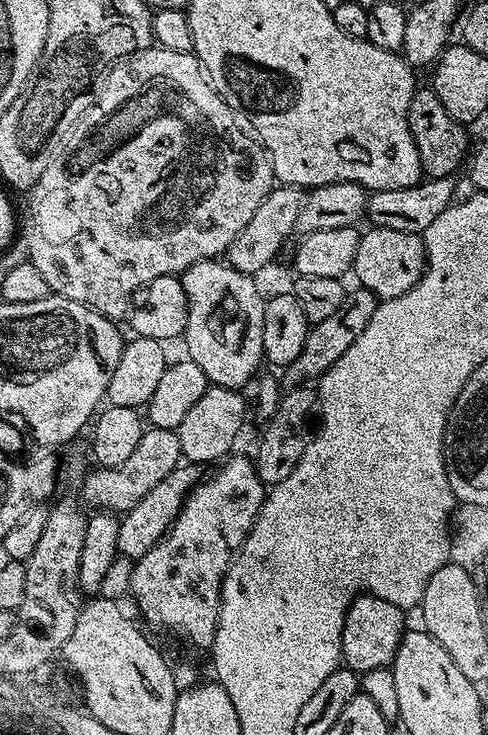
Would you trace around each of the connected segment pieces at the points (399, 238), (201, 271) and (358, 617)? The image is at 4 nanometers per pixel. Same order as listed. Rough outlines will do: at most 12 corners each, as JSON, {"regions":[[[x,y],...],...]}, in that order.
{"regions":[[[369,227],[355,283],[380,300],[424,277],[423,235]],[[223,259],[180,276],[182,344],[209,385],[265,363],[265,297]],[[355,596],[340,659],[357,674],[389,667],[406,631],[405,609]]]}

